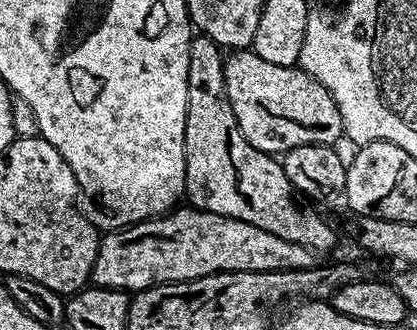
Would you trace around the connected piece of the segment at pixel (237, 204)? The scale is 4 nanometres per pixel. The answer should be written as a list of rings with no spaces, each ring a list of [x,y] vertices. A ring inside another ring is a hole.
[[[202,36],[192,37],[189,52],[189,76],[187,77],[187,123],[185,124],[185,198],[194,209],[213,212],[217,216],[240,218],[257,228],[265,228],[265,232],[273,232],[273,236],[281,236],[281,240],[291,240],[293,244],[304,245],[315,250],[320,256],[335,246],[335,230],[325,222],[321,215],[310,214],[307,210],[299,210],[295,203],[291,181],[285,176],[282,161],[272,155],[261,152],[250,146],[243,139],[237,128],[237,120],[233,116],[233,108],[227,103],[223,93],[223,59],[220,47]]]

